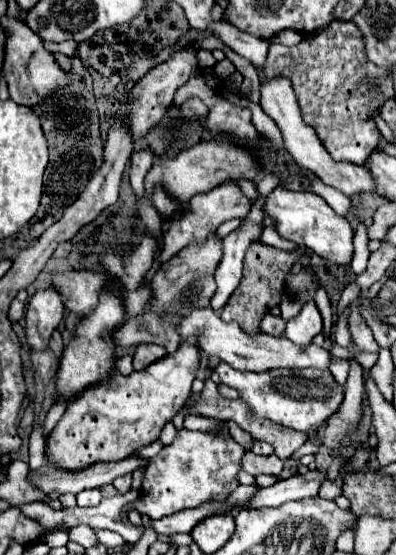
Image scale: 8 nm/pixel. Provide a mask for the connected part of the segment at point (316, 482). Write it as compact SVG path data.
M317 470L307 472L303 476L301 474L289 476L269 488L259 488L259 492L255 492L255 500L247 504L247 510L259 508L259 506L281 506L289 500L303 500L303 498L317 496L321 482L323 482L323 476Z

